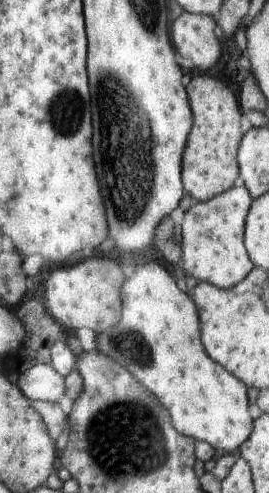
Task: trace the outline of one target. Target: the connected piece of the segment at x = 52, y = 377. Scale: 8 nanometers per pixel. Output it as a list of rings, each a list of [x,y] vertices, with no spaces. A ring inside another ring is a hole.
[[[36,364],[25,370],[16,381],[19,390],[35,401],[57,403],[65,394],[65,377],[52,365]]]

